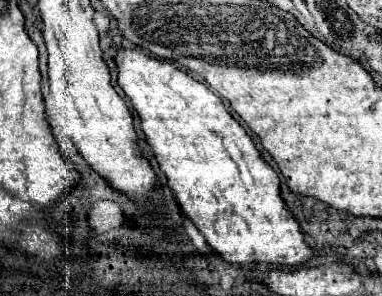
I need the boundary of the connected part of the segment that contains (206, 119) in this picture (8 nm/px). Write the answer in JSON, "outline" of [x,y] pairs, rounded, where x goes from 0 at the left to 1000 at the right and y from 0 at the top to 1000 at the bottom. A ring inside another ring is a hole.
{"outline":[[[312,166],[301,206],[312,226],[312,294],[327,307],[369,395],[369,436],[385,483],[401,497],[406,537],[437,591],[437,625],[453,639],[479,720],[505,747],[505,760],[521,774],[521,787],[531,787],[552,841],[584,882],[626,902],[657,889],[751,902],[798,895],[814,868],[825,868],[819,834],[793,801],[783,747],[751,706],[736,666],[736,611],[725,584],[683,530],[647,443],[626,422],[626,409],[610,402],[584,341],[537,280],[505,267],[495,247],[463,233],[442,206],[416,206],[343,166]]]}

